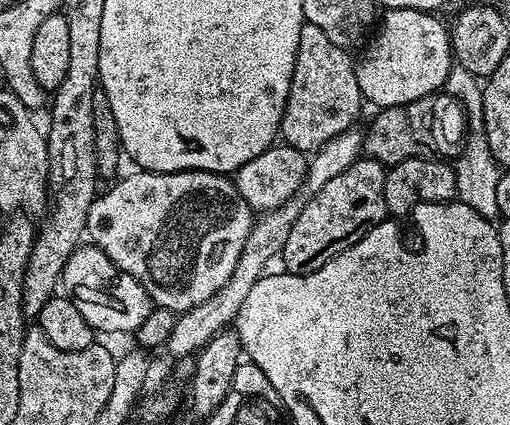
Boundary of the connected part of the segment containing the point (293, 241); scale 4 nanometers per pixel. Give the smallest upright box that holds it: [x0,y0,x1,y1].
[282,156,388,274]

